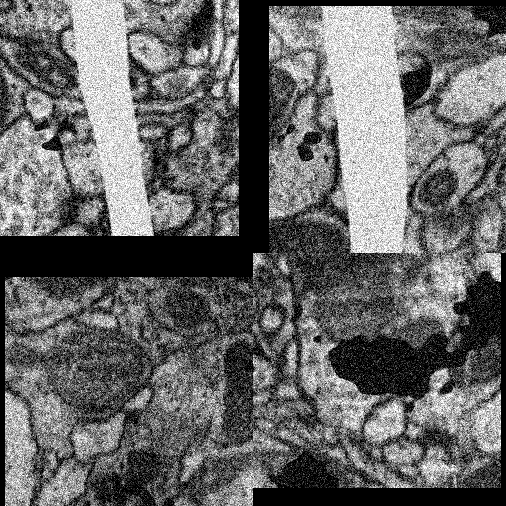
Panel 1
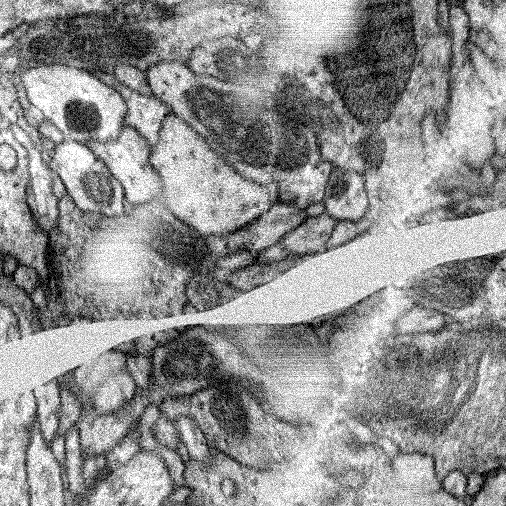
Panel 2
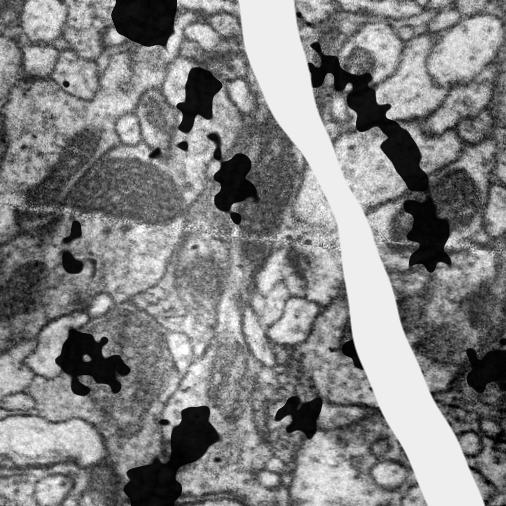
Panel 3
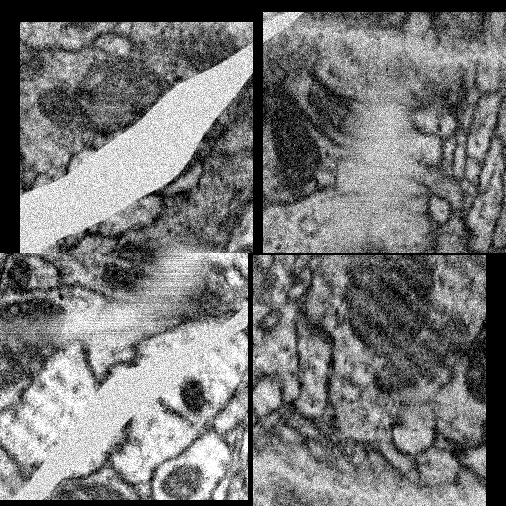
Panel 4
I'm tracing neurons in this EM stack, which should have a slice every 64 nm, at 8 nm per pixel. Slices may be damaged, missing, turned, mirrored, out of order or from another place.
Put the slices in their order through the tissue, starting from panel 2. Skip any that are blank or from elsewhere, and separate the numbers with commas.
2, 4, 1, 3

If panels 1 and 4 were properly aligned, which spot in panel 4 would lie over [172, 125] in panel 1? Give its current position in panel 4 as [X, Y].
[430, 196]

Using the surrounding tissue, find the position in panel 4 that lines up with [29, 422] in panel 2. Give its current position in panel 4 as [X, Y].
[500, 163]

